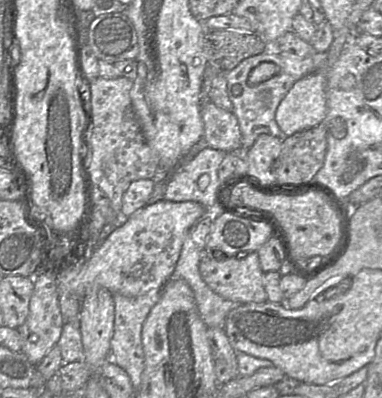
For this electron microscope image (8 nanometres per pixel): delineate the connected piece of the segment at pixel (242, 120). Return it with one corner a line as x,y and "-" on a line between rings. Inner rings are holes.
268,46
263,53
244,59
234,69
224,72
228,84
228,95
233,104
232,112
240,126
242,150
249,149
261,134
269,134
282,141
287,137
275,120
275,113
280,102
296,81
315,72
325,64
327,58
327,52
313,51
302,58
291,53
280,52
273,46
-
263,62
275,64
277,66
276,74
257,85
249,84
248,78
251,71

